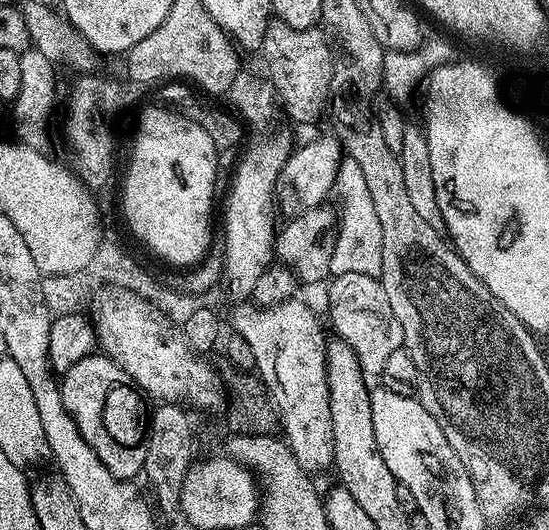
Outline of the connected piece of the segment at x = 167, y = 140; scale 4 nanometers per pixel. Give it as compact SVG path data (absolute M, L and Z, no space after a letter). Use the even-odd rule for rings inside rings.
M149 107L138 117L121 207L134 237L173 267L192 269L210 254L209 222L213 219L217 159L215 141L188 114L180 115L169 107Z

